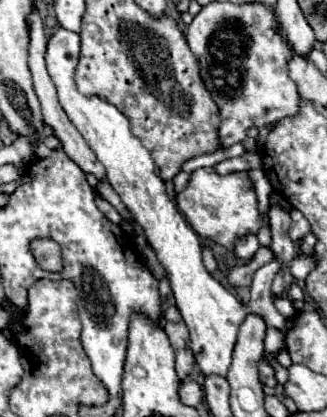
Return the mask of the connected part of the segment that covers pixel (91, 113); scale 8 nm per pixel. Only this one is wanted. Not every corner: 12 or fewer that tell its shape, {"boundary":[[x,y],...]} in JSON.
{"boundary":[[80,37],[46,45],[58,101],[168,271],[204,375],[226,375],[248,315],[202,265],[148,149],[78,91]]}

